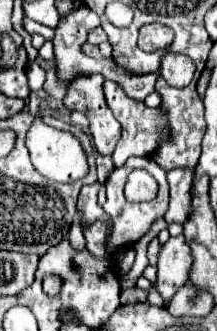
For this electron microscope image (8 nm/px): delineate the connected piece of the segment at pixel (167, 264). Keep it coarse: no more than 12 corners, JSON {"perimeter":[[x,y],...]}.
{"perimeter":[[183,235],[159,253],[155,289],[169,303],[189,279],[191,251]]}

